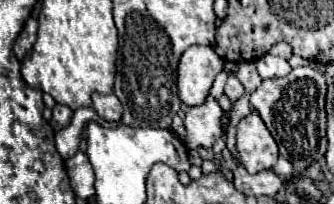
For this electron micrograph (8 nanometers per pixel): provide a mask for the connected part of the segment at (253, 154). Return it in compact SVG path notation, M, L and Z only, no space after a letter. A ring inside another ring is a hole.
M255 110L237 124L237 150L243 166L251 174L273 168L277 164L277 142L271 138L271 132L267 126L263 126L263 120L259 114L255 114Z

